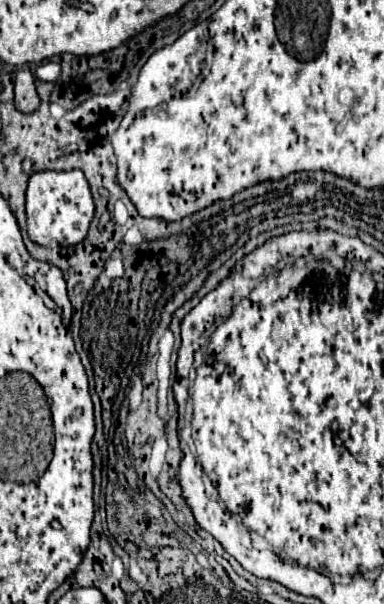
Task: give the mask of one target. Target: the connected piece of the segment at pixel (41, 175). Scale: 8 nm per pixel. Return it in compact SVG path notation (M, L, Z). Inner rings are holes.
M79 169L73 171L37 171L27 183L27 231L33 243L47 247L53 241L61 247L73 247L87 237L93 219L93 197L85 175Z

